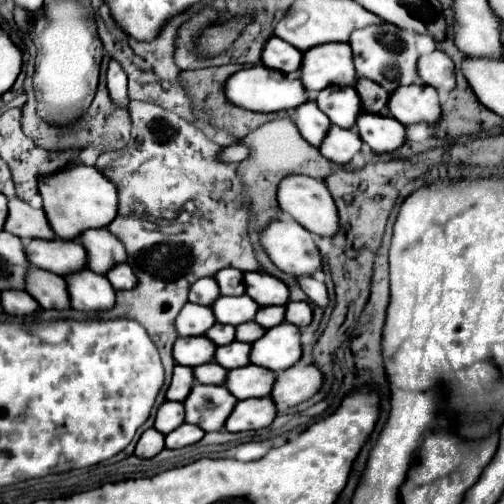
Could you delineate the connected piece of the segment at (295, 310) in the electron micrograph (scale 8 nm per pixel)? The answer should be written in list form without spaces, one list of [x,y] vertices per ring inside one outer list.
[[[291,301],[285,305],[285,321],[297,327],[305,327],[311,323],[311,307],[303,301]]]

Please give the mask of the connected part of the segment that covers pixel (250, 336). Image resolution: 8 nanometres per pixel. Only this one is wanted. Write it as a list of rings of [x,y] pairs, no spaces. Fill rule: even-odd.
[[[249,321],[249,323],[235,327],[235,339],[241,343],[253,343],[259,337],[263,337],[263,333],[265,333],[265,329],[261,325],[257,325],[255,321]]]

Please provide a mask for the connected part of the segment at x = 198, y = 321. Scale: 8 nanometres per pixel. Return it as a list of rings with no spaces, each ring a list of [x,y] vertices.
[[[185,303],[175,319],[175,329],[182,337],[205,335],[205,331],[215,323],[211,307]]]

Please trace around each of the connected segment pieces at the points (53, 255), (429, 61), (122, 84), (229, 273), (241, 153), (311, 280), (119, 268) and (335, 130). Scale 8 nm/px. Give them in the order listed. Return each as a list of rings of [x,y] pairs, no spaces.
[[[39,239],[25,243],[25,255],[27,261],[35,267],[47,269],[57,275],[67,275],[79,269],[87,267],[87,253],[79,241],[43,241],[39,245]]]
[[[435,49],[433,53],[421,55],[417,63],[417,77],[431,87],[443,87],[451,91],[455,87],[455,69],[449,55]]]
[[[111,59],[109,63],[109,71],[107,71],[107,89],[111,99],[119,105],[119,107],[127,107],[129,97],[127,97],[127,75],[123,71],[123,67]]]
[[[221,269],[219,273],[213,275],[213,279],[217,281],[221,295],[243,295],[245,293],[243,273],[239,269]]]
[[[233,143],[233,145],[225,147],[225,149],[221,149],[219,161],[223,161],[223,163],[237,163],[237,161],[243,161],[243,159],[247,157],[247,153],[249,153],[249,151],[247,151],[245,145]]]
[[[297,277],[297,283],[299,287],[305,291],[305,295],[317,303],[319,307],[325,307],[329,303],[329,297],[327,297],[327,287],[321,279],[317,277]]]
[[[119,263],[113,269],[107,271],[105,275],[109,283],[115,289],[133,289],[135,287],[135,273],[131,273],[131,267],[127,263]]]
[[[331,125],[319,151],[329,161],[347,165],[353,159],[353,155],[361,151],[361,137],[359,133],[355,133],[355,129],[341,129],[337,125]]]

